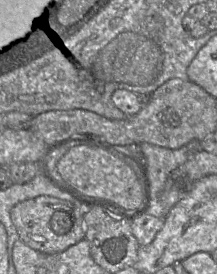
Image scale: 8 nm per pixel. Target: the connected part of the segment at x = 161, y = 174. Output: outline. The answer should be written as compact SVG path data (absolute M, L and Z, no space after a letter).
M192 140L178 149L169 149L150 143L140 144L143 157L140 157L149 185L149 205L146 213L165 218L167 212L161 202L161 194L169 175L185 163L195 152L201 150L201 141Z

